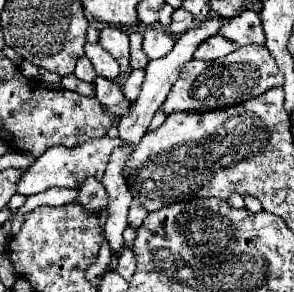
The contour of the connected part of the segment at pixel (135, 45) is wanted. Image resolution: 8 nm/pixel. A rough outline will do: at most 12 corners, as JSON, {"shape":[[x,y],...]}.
{"shape":[[130,33],[130,67],[144,69],[148,59],[142,51],[142,33]]}

